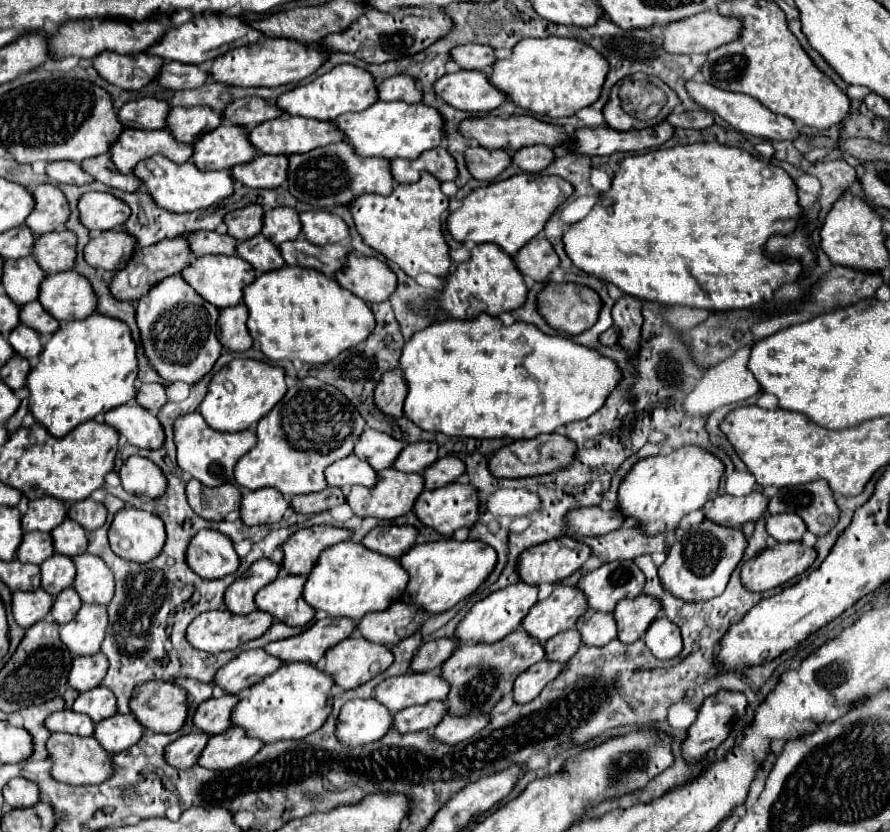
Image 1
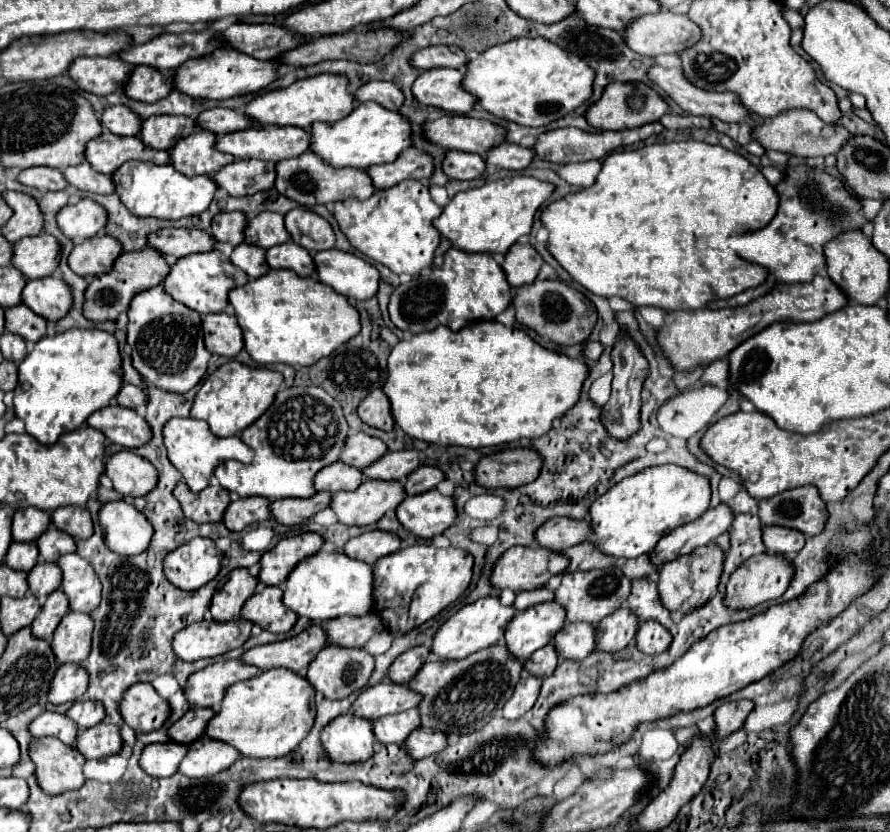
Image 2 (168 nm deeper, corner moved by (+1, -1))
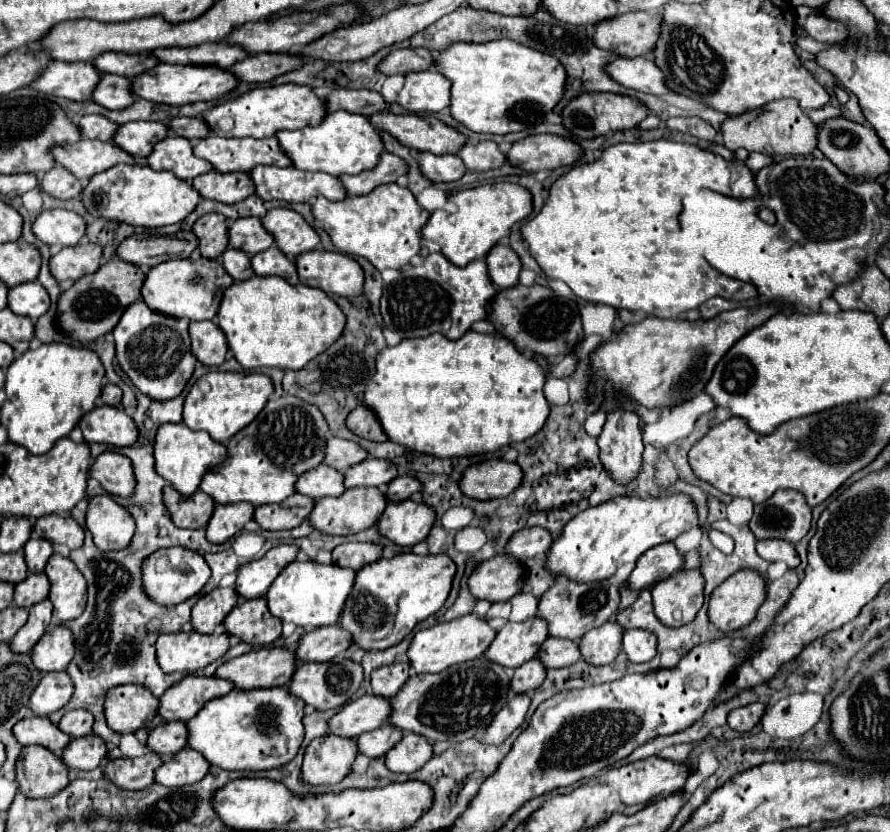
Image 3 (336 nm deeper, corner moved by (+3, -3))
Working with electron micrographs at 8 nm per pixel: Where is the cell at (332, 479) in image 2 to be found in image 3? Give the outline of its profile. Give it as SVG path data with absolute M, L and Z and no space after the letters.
M320 464L320 468L304 472L296 482L296 492L310 496L314 500L326 498L326 496L340 496L344 490L346 488L344 488L342 472L336 472L326 464Z

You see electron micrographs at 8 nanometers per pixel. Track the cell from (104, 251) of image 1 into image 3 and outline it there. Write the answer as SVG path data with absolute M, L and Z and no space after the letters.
M86 242L74 248L68 246L50 258L50 274L58 282L78 280L80 276L96 272L100 266L100 258L102 258L102 248L98 244Z

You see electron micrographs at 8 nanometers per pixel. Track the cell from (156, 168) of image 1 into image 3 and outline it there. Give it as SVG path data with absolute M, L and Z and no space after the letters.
M118 164L92 176L84 186L80 200L84 208L96 218L144 228L158 228L184 220L196 208L200 194L188 182L178 180L172 172L156 172L150 166L142 164Z

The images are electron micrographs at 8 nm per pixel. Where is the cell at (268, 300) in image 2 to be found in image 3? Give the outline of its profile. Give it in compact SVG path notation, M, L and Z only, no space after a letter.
M252 276L244 282L234 282L226 288L224 298L218 310L218 328L224 332L228 350L234 354L238 364L246 370L256 370L264 366L280 368L280 370L300 370L304 368L314 356L322 354L334 340L342 334L346 316L338 308L338 304L318 288L310 288L304 284L288 284L284 278L278 276Z

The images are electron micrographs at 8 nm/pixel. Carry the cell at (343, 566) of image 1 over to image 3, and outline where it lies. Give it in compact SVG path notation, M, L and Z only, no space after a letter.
M294 560L288 564L266 592L268 610L282 622L292 622L302 628L320 628L338 624L342 606L354 586L354 570L338 568L336 564L318 564L312 560Z

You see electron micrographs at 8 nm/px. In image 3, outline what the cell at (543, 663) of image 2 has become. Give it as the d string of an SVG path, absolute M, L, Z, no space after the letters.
M538 658L528 660L526 664L514 670L510 678L510 690L514 694L528 694L544 682L544 676L546 676L546 668L542 666L542 662Z

